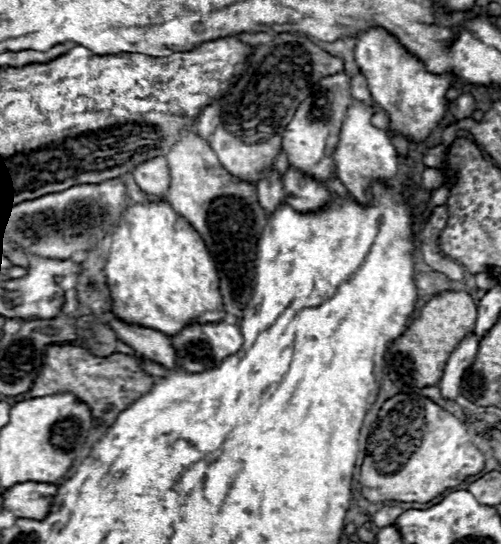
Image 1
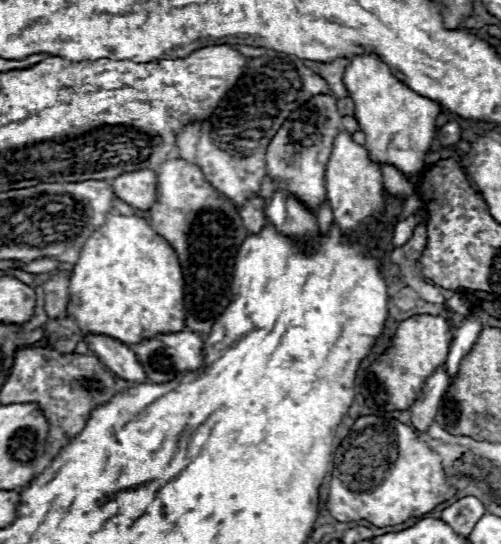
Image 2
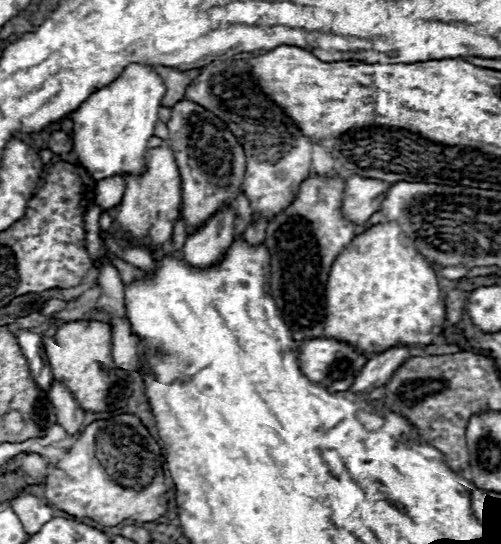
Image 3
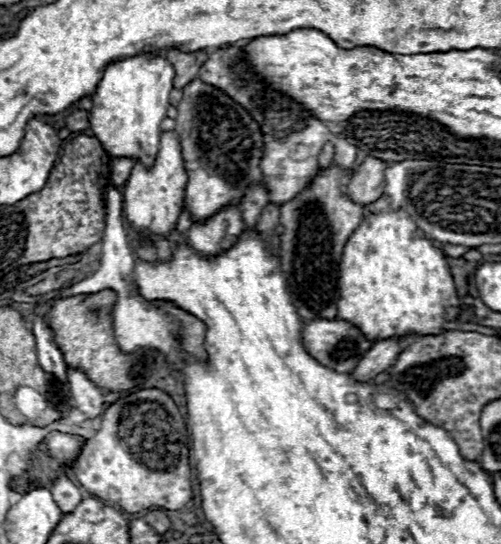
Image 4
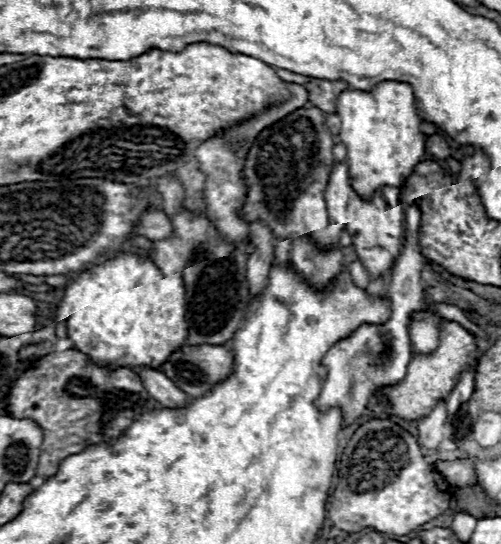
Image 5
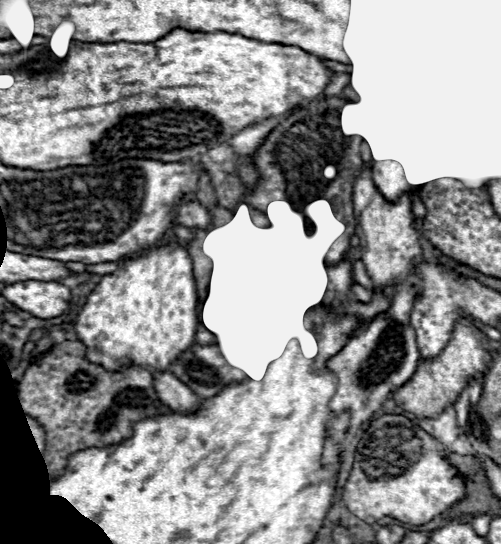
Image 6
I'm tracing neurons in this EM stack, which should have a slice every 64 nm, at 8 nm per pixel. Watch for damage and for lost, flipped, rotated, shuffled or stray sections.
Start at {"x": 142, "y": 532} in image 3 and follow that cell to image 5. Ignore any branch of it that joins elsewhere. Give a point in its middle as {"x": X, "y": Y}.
{"x": 372, "y": 543}

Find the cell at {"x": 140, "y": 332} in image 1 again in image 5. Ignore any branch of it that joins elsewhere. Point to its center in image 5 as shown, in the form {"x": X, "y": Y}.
{"x": 160, "y": 387}

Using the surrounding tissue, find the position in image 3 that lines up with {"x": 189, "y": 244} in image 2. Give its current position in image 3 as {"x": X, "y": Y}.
{"x": 318, "y": 247}

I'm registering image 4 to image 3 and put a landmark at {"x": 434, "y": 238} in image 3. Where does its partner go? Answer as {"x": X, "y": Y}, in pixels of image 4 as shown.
{"x": 439, "y": 213}

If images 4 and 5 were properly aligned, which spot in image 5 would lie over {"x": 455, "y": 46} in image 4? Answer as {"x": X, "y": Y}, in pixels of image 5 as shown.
{"x": 70, "y": 50}

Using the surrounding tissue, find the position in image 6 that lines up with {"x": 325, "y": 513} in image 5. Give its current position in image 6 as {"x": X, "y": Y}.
{"x": 341, "y": 499}

